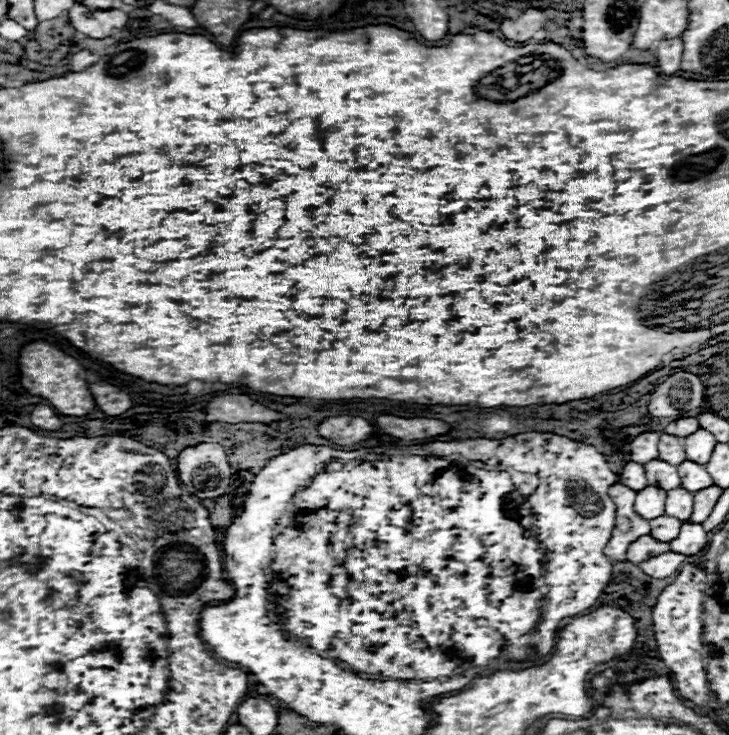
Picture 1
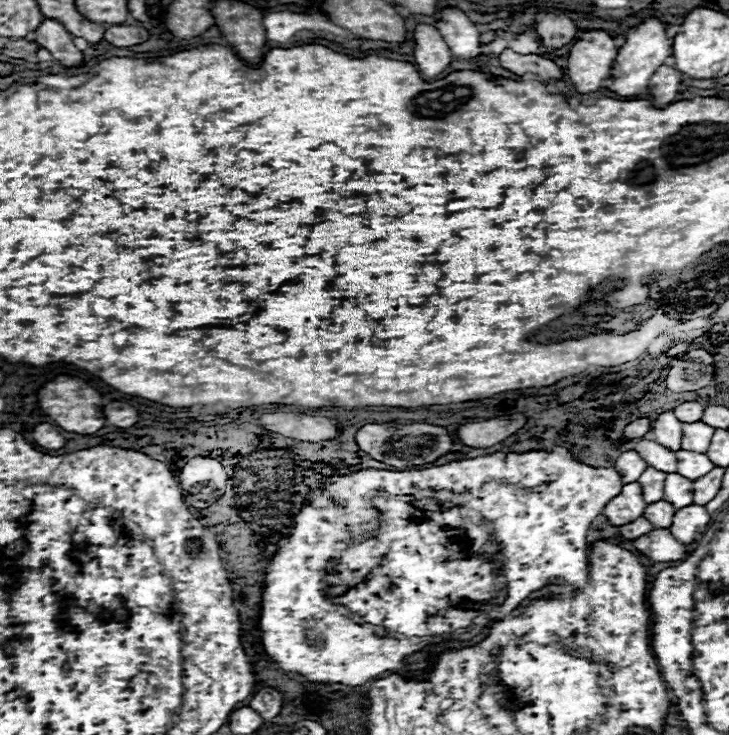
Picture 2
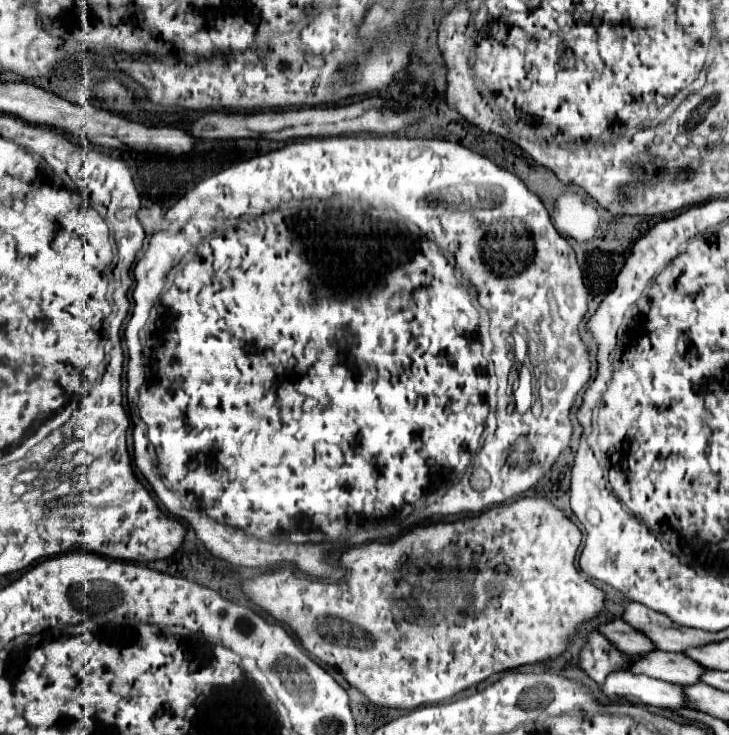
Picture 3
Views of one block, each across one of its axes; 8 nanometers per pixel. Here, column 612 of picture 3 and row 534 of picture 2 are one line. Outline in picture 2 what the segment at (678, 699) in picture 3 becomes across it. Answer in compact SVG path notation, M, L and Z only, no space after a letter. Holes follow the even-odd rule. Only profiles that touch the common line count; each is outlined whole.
M692 504L674 514L670 532L678 542L692 544L698 534L706 532L708 524L710 524L710 514L704 510L704 506Z

